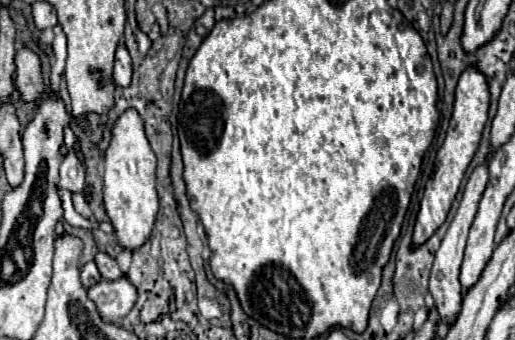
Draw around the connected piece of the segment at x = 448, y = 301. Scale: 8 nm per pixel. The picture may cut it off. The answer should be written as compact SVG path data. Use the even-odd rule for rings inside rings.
M489 156L483 164L479 164L473 174L467 180L465 192L463 192L463 200L459 204L459 210L445 234L445 238L441 240L441 248L435 254L435 262L431 268L431 280L429 280L429 292L435 300L435 306L441 314L441 322L453 324L453 320L457 318L459 310L461 310L461 284L459 284L459 266L463 262L463 250L465 250L465 242L469 236L469 228L473 224L473 216L477 216L477 204L481 200L481 192L485 192L485 184L489 182Z

